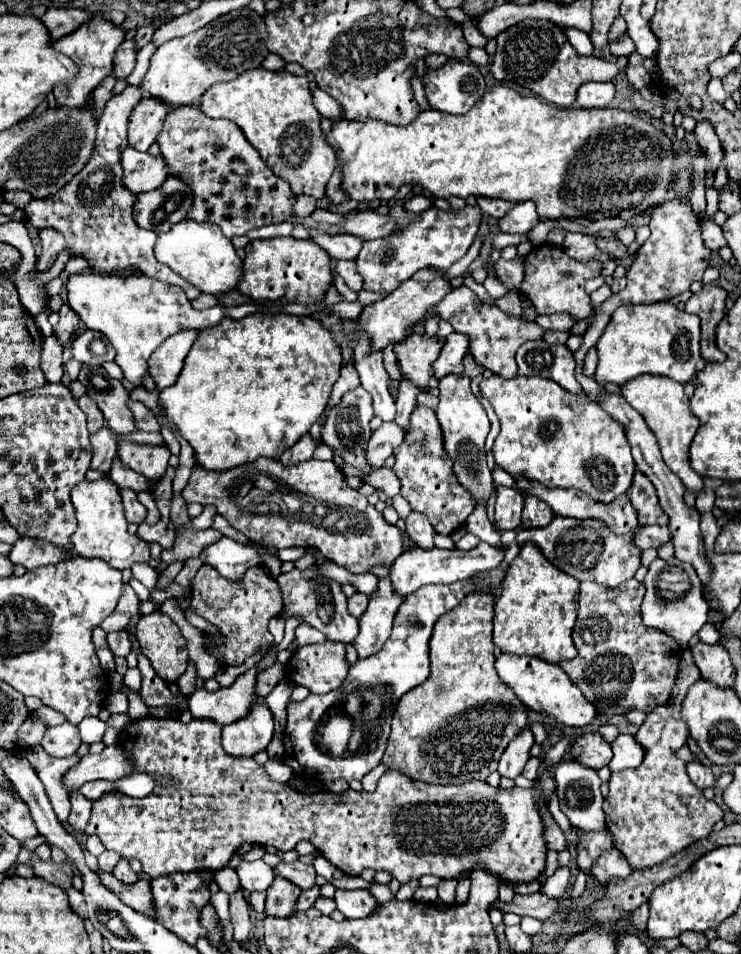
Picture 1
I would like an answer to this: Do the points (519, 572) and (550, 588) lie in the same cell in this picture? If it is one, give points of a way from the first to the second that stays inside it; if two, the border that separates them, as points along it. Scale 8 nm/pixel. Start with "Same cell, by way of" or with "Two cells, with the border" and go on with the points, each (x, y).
Same cell, by way of (519, 590), (527, 588)

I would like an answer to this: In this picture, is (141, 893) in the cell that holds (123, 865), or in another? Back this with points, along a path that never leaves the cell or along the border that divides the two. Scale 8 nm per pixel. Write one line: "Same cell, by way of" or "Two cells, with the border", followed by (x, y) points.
Two cells, with the border (113, 873), (113, 875), (119, 881), (121, 881), (122, 884), (136, 884), (136, 882), (140, 879)

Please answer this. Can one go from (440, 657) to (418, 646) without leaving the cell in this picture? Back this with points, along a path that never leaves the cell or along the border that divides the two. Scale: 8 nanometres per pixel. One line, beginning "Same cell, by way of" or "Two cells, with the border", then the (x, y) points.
Two cells, with the border (401, 699), (405, 696), (405, 693), (412, 692), (414, 688), (428, 680), (430, 675), (430, 640), (435, 623), (441, 615), (448, 613), (458, 605)

